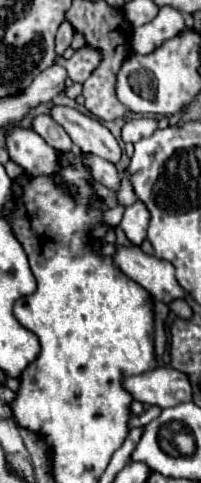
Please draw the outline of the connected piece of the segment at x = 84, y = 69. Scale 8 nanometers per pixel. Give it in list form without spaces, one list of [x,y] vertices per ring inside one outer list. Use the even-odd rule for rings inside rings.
[[[83,46],[83,48],[75,50],[75,54],[68,60],[63,57],[55,60],[55,64],[65,66],[67,74],[73,82],[85,82],[91,76],[91,72],[99,66],[99,62],[101,62],[101,52],[91,46]]]

